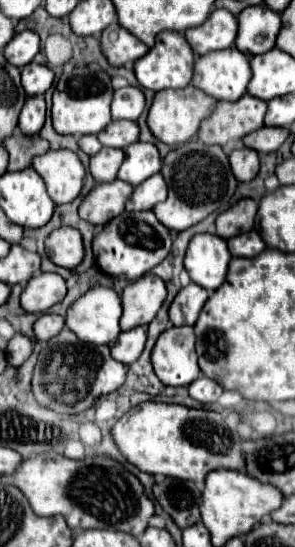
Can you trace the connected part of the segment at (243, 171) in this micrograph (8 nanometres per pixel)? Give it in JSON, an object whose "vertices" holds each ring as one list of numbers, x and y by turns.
{"vertices":[[238,148,230,154,230,166,238,182,250,182,258,174,258,152,250,148]]}

